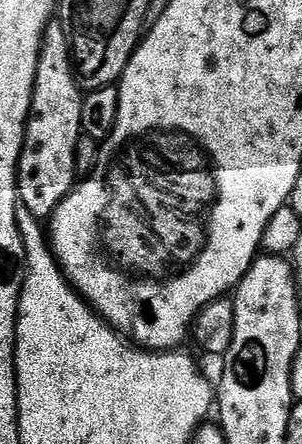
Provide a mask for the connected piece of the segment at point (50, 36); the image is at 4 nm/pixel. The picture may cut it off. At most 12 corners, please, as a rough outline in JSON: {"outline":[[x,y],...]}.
{"outline":[[68,28],[43,31],[19,202],[50,220],[75,188],[85,92]]}

